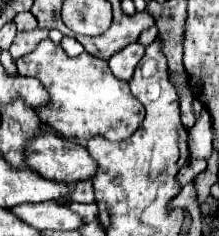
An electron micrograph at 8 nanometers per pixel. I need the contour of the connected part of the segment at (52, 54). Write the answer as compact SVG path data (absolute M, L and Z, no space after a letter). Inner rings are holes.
M47 38L31 54L21 56L17 64L21 76L37 78L49 92L49 102L47 106L37 108L37 116L65 138L87 140L89 136L105 134L109 140L127 140L145 118L145 108L135 96L131 96L129 84L117 80L109 72L107 62L89 52L71 58L61 46Z

